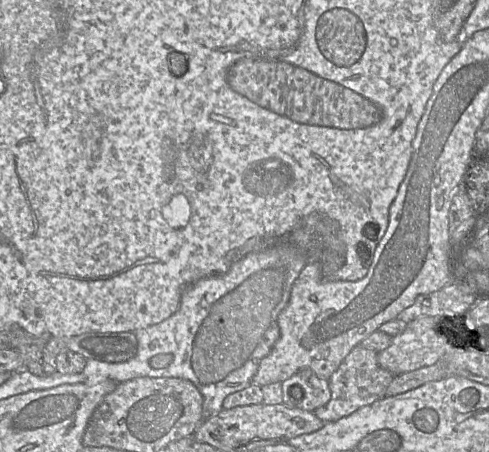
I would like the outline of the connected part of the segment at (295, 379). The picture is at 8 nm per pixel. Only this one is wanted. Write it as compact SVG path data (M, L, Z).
M302 369L283 381L282 393L282 404L309 412L326 405L331 398L328 380L319 378L310 369Z

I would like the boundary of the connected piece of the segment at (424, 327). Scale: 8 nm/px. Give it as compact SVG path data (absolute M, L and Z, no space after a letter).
M422 316L407 323L405 330L393 337L391 345L378 353L379 365L398 376L434 365L450 350L452 344L455 347L471 346L471 343L467 342L468 337L463 333L462 319L458 319L450 330L449 324L450 320L446 317L432 316Z

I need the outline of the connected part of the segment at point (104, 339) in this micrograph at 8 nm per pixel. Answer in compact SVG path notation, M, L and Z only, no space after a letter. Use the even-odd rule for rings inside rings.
M133 331L86 332L66 339L66 349L85 359L124 362L137 353L138 341Z

